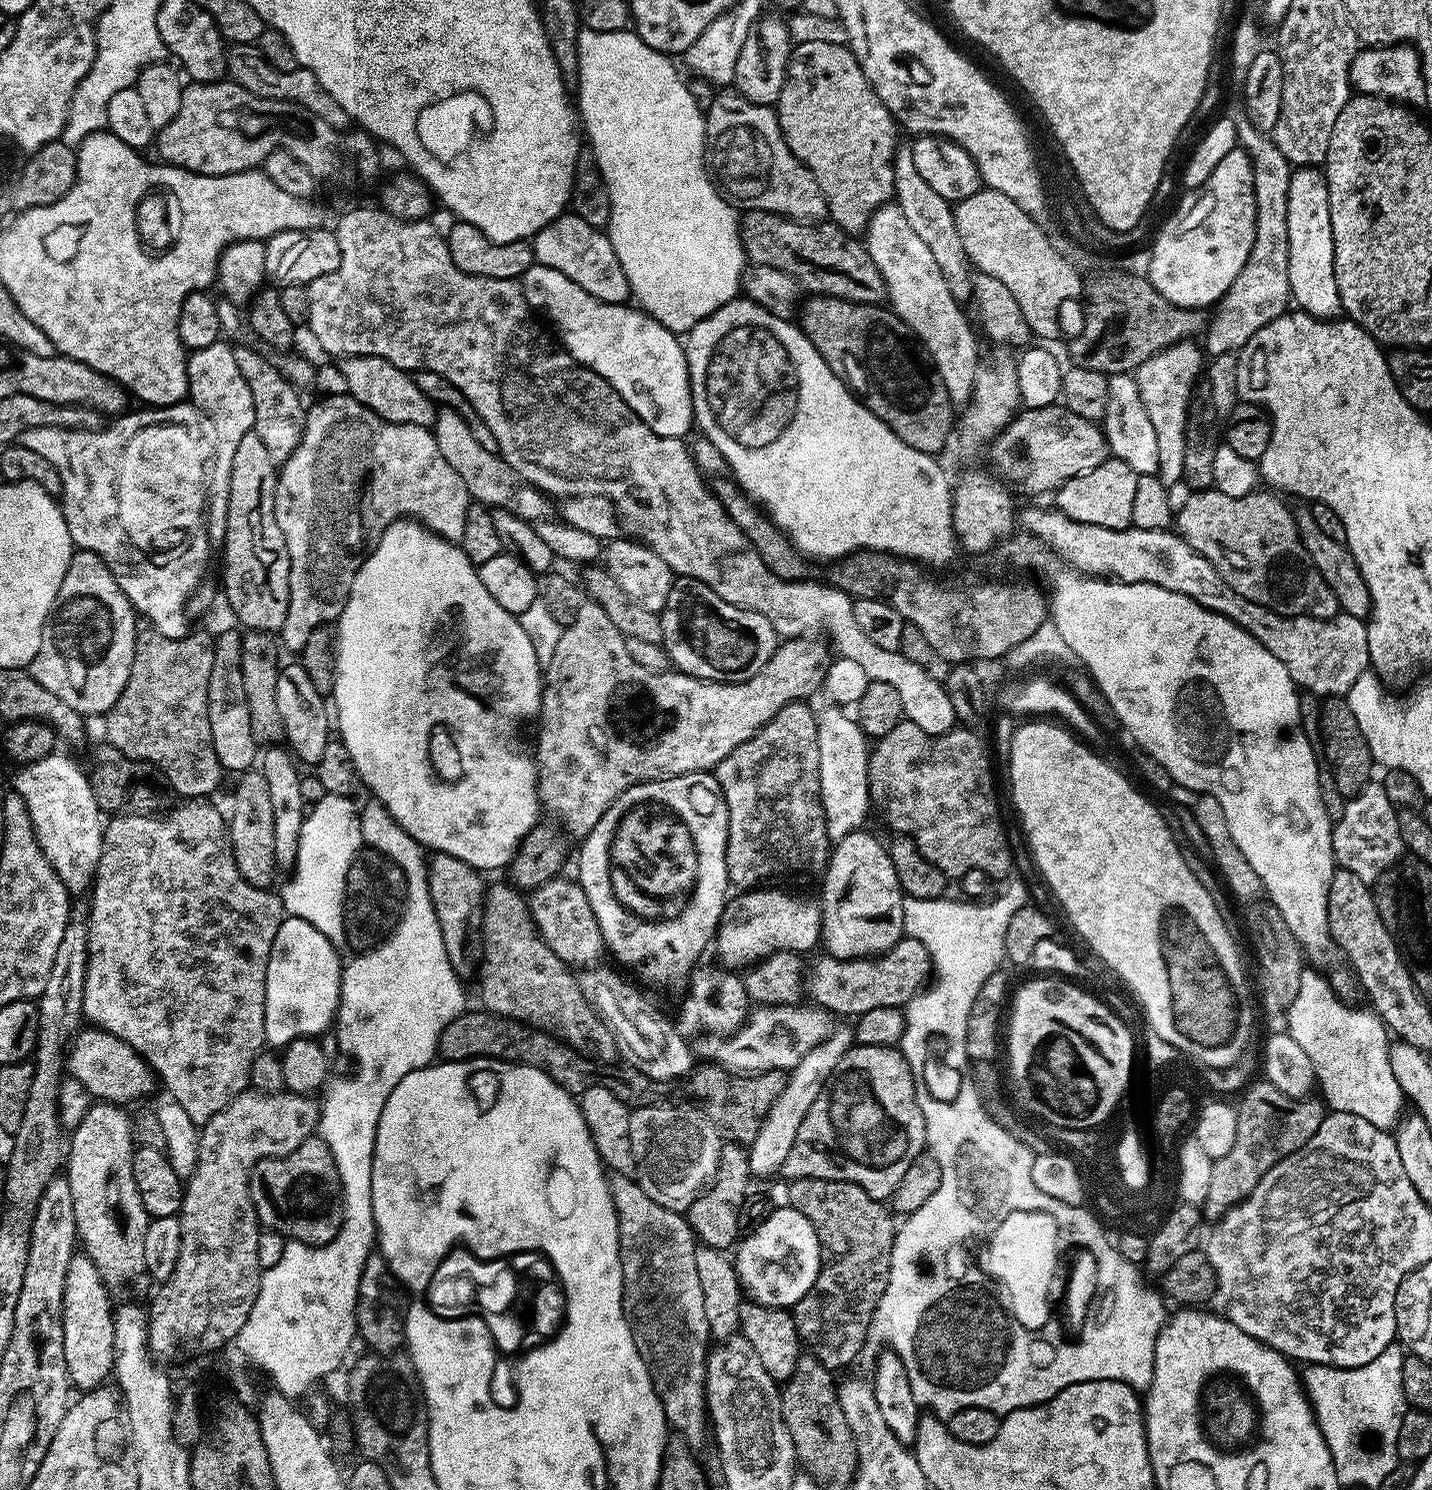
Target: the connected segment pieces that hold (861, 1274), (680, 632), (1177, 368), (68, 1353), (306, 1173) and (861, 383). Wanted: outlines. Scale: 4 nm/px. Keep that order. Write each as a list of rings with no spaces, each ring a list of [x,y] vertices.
[[[802,1178],[789,1183],[790,1205],[800,1211],[814,1226],[814,1234],[818,1234],[820,1247],[820,1273],[810,1286],[810,1290],[791,1309],[796,1332],[800,1343],[818,1362],[828,1368],[839,1370],[852,1364],[860,1356],[864,1343],[870,1337],[872,1315],[876,1312],[878,1302],[888,1285],[890,1266],[888,1259],[892,1257],[892,1247],[896,1241],[897,1221],[893,1213],[881,1201],[866,1194],[862,1186],[851,1184],[845,1180],[823,1180],[822,1178]]]
[[[689,576],[673,579],[666,606],[658,615],[664,635],[662,645],[671,663],[699,680],[719,680],[722,684],[748,680],[766,666],[778,647],[774,626],[765,616],[726,602],[706,582]]]
[[[1180,341],[1166,350],[1152,356],[1132,373],[1138,386],[1142,406],[1153,423],[1154,434],[1157,435],[1158,472],[1160,481],[1169,488],[1183,481],[1183,455],[1185,453],[1185,423],[1188,421],[1189,408],[1192,402],[1190,394],[1192,386],[1204,368],[1203,351],[1195,341]]]
[[[74,1254],[70,1258],[70,1266],[66,1269],[66,1284],[62,1294],[62,1354],[66,1358],[68,1379],[73,1389],[80,1388],[81,1393],[90,1392],[101,1387],[104,1380],[113,1375],[116,1366],[114,1354],[114,1303],[110,1297],[110,1289],[104,1283],[102,1274],[98,1274],[98,1266],[90,1257],[83,1254]]]
[[[313,1134],[285,1156],[259,1160],[248,1174],[248,1193],[256,1207],[256,1219],[265,1229],[303,1244],[328,1244],[344,1221],[344,1195],[340,1189],[338,1166],[321,1140]]]
[[[813,295],[809,300],[812,301],[808,305],[803,305],[798,324],[818,354],[822,354],[832,373],[843,380],[875,416],[882,418],[882,422],[886,422],[886,426],[890,426],[890,430],[894,430],[894,434],[898,434],[906,446],[940,454],[948,444],[948,435],[954,432],[954,404],[949,400],[946,386],[935,367],[926,359],[925,353],[918,350],[918,341],[912,329],[888,306],[859,304],[837,296]]]

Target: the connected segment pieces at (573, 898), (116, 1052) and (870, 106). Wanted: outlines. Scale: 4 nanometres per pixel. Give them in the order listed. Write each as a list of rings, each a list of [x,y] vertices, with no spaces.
[[[555,878],[548,880],[530,892],[526,903],[532,914],[532,921],[536,924],[536,931],[562,958],[562,962],[576,970],[583,970],[589,966],[601,963],[600,955],[605,955],[604,939],[598,926],[598,918],[594,918],[594,910],[590,906],[590,898],[583,892],[575,879],[562,880]]]
[[[88,1026],[76,1033],[66,1056],[66,1068],[72,1078],[82,1082],[89,1096],[100,1102],[124,1106],[127,1100],[148,1096],[158,1088],[158,1077],[146,1061],[122,1038],[114,1038],[101,1028]]]
[[[802,42],[792,49],[780,99],[774,105],[790,150],[812,171],[828,203],[831,223],[843,232],[860,234],[870,218],[894,196],[894,158],[898,125],[870,86],[848,44]]]

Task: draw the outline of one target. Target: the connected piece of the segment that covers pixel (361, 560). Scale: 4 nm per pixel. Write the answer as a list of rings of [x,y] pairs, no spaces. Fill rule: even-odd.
[[[325,395],[316,405],[307,409],[304,418],[304,433],[290,458],[286,458],[284,463],[279,465],[276,478],[276,493],[274,494],[274,518],[278,518],[278,530],[282,530],[282,538],[286,538],[286,550],[290,554],[290,602],[288,603],[288,613],[286,622],[282,629],[282,644],[293,654],[299,654],[306,645],[306,640],[314,630],[331,625],[339,621],[344,613],[344,603],[348,601],[350,586],[356,577],[356,571],[366,562],[366,558],[376,549],[382,534],[390,527],[395,520],[411,518],[419,520],[424,527],[430,529],[444,540],[458,542],[462,538],[462,533],[466,526],[466,510],[470,503],[466,483],[458,476],[446,459],[442,458],[442,453],[438,450],[438,443],[435,442],[433,433],[428,428],[423,428],[417,424],[395,424],[389,420],[384,420],[374,410],[370,410],[362,402],[358,402],[351,396]]]

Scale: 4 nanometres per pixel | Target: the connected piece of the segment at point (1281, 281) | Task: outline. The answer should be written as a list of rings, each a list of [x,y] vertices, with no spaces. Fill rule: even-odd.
[[[1246,118],[1241,119],[1236,125],[1236,139],[1244,153],[1252,157],[1256,203],[1254,246],[1250,250],[1250,258],[1246,258],[1246,266],[1242,266],[1242,274],[1234,278],[1230,290],[1226,290],[1226,294],[1215,305],[1211,313],[1213,316],[1207,321],[1206,335],[1203,337],[1205,340],[1204,342],[1202,340],[1202,344],[1212,356],[1221,356],[1227,352],[1239,353],[1246,346],[1246,342],[1250,342],[1250,338],[1254,338],[1254,334],[1262,330],[1262,326],[1274,322],[1274,318],[1285,315],[1290,308],[1288,290],[1290,242],[1286,218],[1290,198],[1290,178],[1294,167],[1283,156],[1282,151],[1278,150],[1271,135],[1259,132]]]

